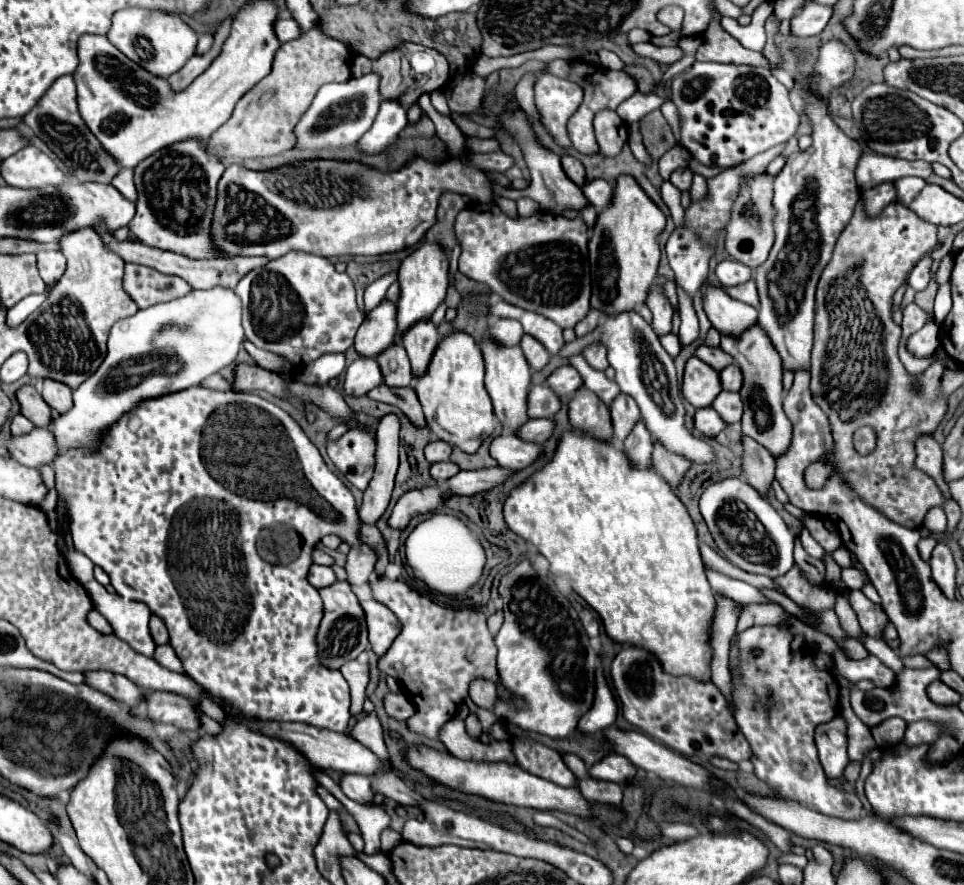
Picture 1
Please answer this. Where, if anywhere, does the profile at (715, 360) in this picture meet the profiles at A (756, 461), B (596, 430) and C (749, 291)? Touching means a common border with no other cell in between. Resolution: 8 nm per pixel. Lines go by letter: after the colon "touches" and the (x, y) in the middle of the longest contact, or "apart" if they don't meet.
A: apart
B: apart
C: apart

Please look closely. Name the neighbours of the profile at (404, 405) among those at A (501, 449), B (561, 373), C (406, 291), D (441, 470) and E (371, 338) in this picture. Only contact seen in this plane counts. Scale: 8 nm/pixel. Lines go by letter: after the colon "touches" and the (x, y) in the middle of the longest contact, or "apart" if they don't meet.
A: apart
B: apart
C: apart
D: apart
E: apart

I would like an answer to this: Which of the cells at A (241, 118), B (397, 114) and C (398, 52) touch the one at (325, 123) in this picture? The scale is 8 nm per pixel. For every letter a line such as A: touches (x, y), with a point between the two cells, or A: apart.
A: touches (311, 103)
B: touches (372, 122)
C: touches (379, 83)

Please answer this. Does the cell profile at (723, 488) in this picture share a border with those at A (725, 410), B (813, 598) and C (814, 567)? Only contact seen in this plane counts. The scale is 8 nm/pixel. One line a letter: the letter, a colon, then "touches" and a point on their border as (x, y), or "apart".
A: apart
B: touches (785, 573)
C: touches (793, 550)

